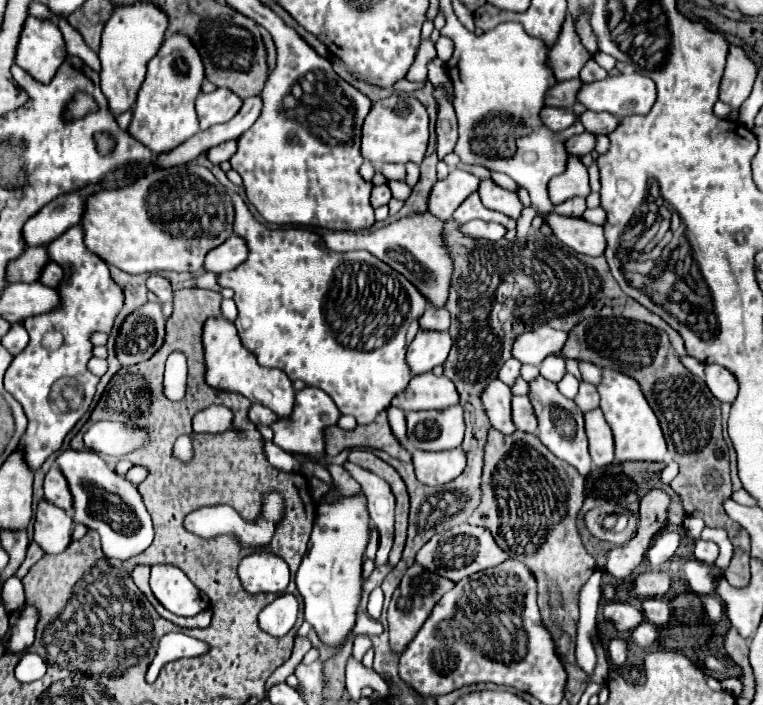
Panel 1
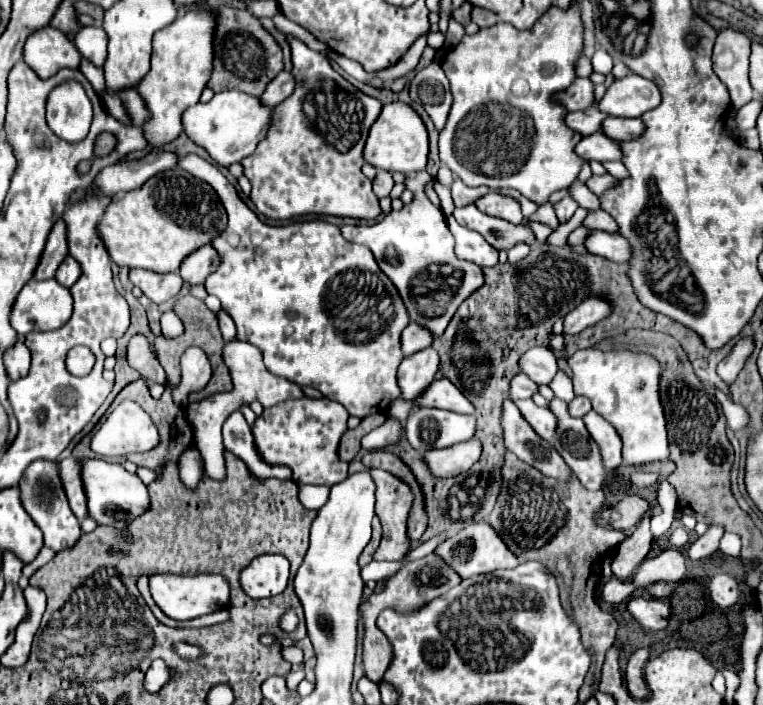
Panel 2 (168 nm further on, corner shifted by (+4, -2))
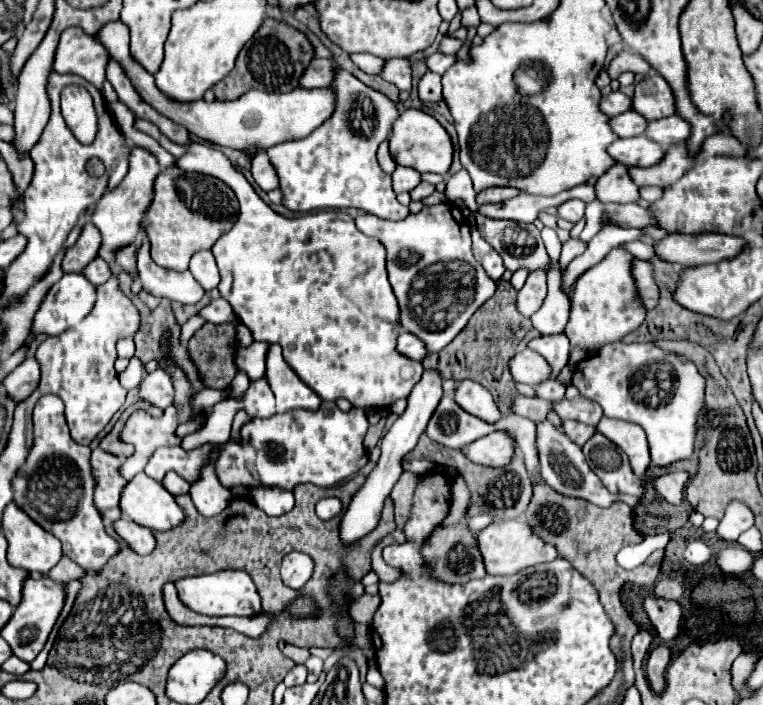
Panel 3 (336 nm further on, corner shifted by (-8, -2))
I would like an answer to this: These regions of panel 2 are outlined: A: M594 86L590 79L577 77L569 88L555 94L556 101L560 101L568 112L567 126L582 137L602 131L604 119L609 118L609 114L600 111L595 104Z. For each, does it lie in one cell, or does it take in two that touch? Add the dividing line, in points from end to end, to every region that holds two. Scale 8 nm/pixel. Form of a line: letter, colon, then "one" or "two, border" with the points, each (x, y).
A: two, border (595, 105), (583, 110), (568, 112)

